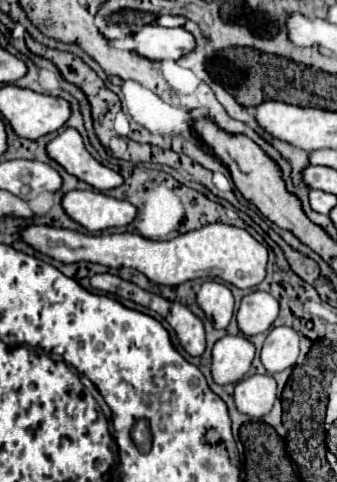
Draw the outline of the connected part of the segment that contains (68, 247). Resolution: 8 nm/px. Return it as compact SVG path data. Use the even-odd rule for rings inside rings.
M29 225L21 231L21 239L35 251L53 257L61 263L91 261L105 267L131 267L147 275L149 281L157 285L179 285L189 279L207 277L221 279L235 285L237 289L251 289L265 279L267 249L255 241L245 229L231 225L205 225L197 231L183 233L169 241L149 241L135 233L99 233L85 235L73 229L49 227L49 225Z

